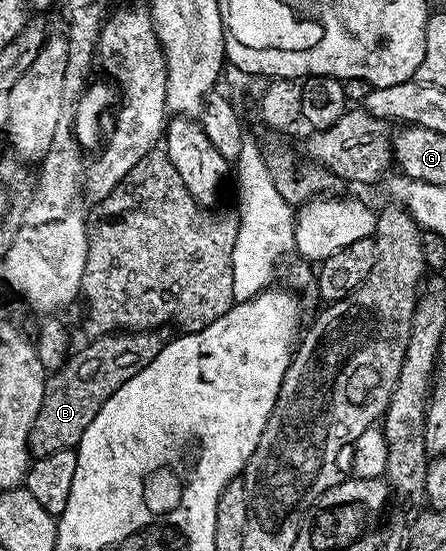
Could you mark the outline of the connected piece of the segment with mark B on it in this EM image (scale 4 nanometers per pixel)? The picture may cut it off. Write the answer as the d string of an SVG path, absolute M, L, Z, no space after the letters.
M159 330L117 331L110 335L93 338L92 344L82 348L77 355L69 354L66 362L55 376L55 379L57 378L56 384L53 387L51 384L45 390L42 397L42 407L38 409L38 415L34 417L34 425L30 429L30 445L28 446L33 456L41 459L50 453L79 447L82 433L86 433L86 429L90 429L90 421L94 421L94 417L98 417L98 409L102 409L106 400L119 387L126 385L126 381L130 381L130 377L134 377L139 371L146 369L146 365L150 365L150 361L154 361L154 357L158 357L158 353L164 348L166 342L165 336L160 335L163 334Z

